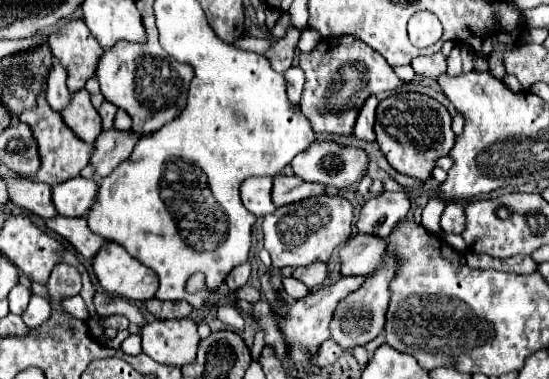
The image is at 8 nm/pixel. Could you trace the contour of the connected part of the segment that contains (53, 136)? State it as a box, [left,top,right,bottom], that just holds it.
[19,93,93,185]

